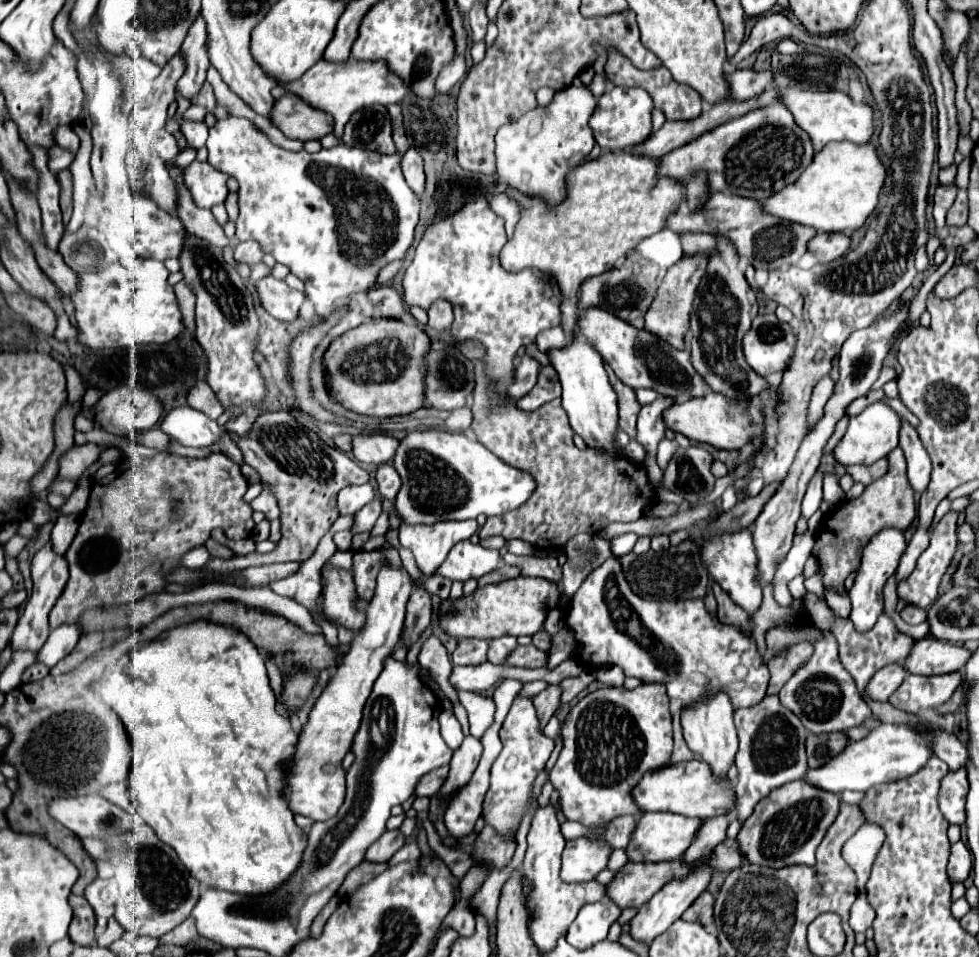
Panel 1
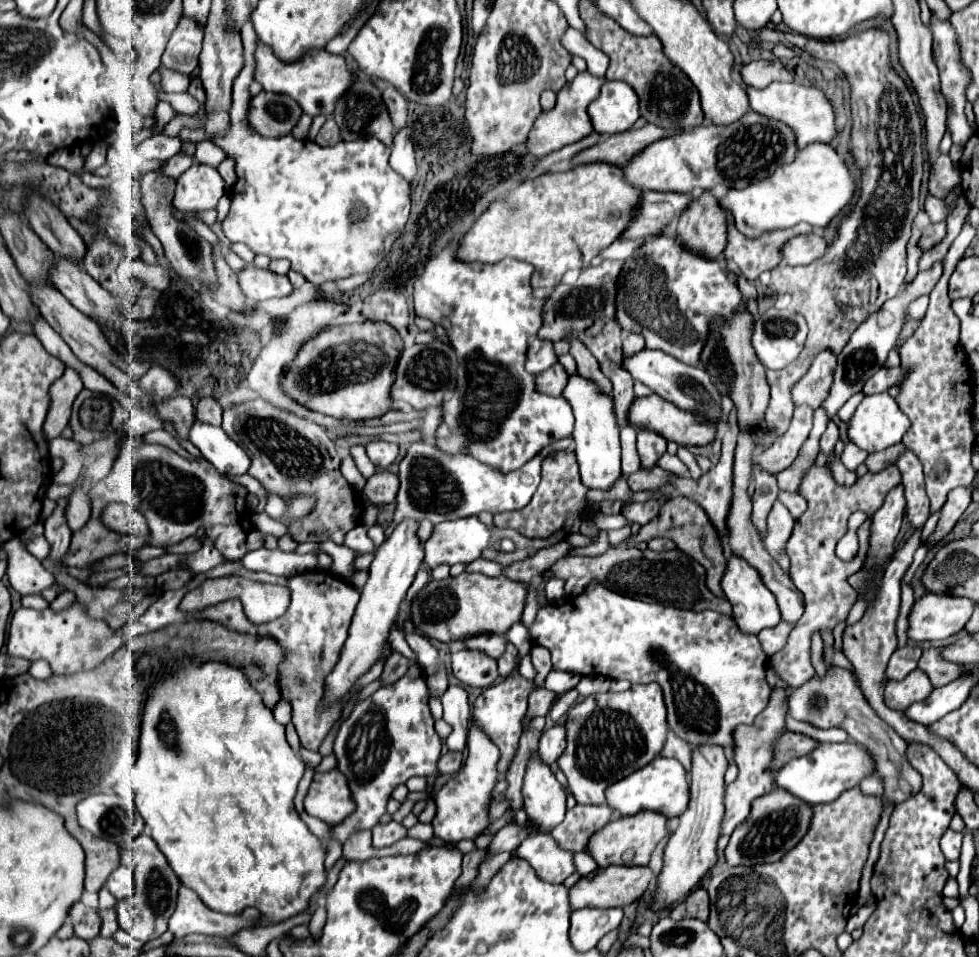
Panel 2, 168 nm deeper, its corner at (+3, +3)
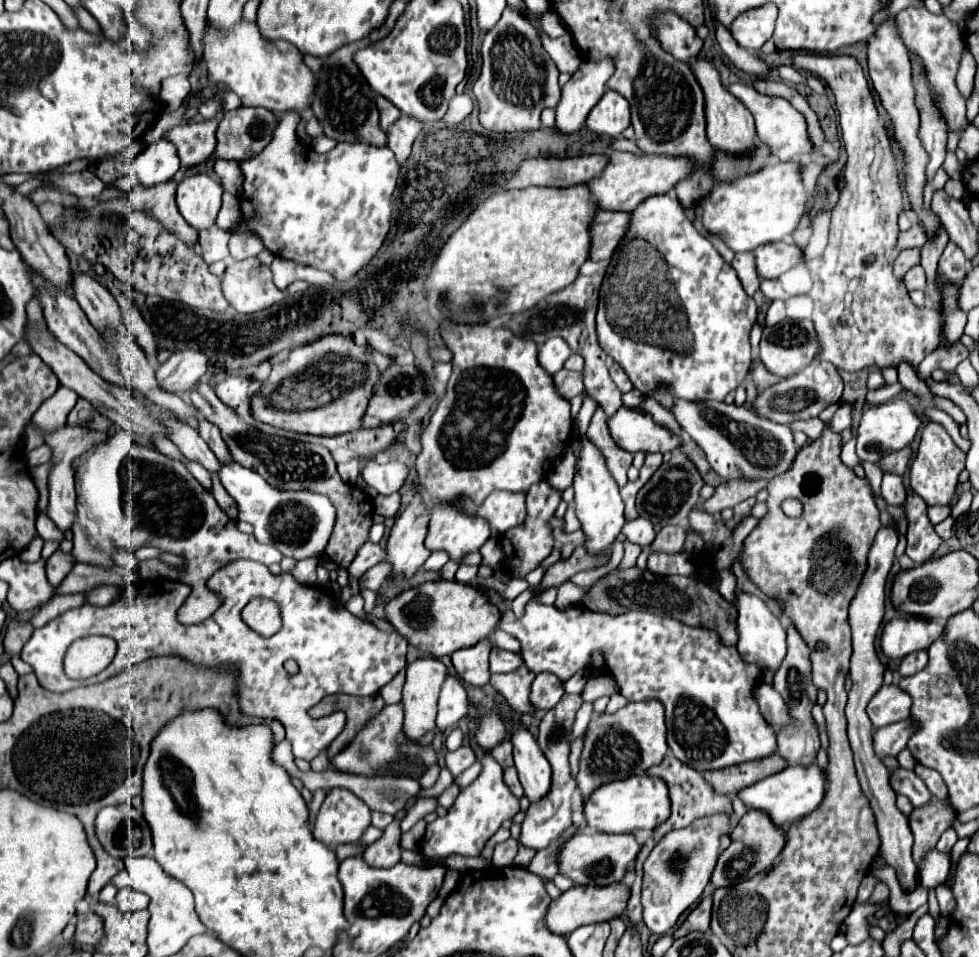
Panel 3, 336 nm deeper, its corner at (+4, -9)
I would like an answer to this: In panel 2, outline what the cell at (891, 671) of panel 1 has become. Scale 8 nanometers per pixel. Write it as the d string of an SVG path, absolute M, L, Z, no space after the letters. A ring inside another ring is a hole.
M909 644L903 648L897 648L889 660L887 678L889 680L903 680L909 672L913 672L917 668L921 652L923 650L919 646L909 646Z

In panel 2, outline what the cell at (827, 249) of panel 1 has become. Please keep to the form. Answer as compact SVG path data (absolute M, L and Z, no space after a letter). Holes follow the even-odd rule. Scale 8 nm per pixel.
M815 234L809 236L795 236L783 244L783 258L789 266L811 264L813 260L821 258L827 248L827 242Z

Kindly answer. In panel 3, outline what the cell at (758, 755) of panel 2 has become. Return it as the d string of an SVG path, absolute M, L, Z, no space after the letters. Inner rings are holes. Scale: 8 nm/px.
M726 812L704 816L694 820L688 828L668 832L650 852L644 862L644 884L642 884L642 906L644 924L650 932L662 936L680 918L680 914L692 906L704 892L710 876L714 872L716 860L720 856L722 836L730 836L734 828L734 818Z

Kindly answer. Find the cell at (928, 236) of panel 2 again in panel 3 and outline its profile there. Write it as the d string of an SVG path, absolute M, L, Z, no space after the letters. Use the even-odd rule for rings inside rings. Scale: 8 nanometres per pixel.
M910 248L910 250L902 250L900 256L894 262L894 274L896 276L904 276L912 266L920 264L920 250L918 248Z

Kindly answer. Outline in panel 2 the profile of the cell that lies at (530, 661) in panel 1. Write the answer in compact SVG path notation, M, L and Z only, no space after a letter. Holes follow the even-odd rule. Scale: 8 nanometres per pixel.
M533 646L533 648L531 648L531 658L533 658L533 668L535 668L535 678L533 678L535 688L543 688L547 674L553 670L553 666L551 666L551 656L549 656L547 648Z

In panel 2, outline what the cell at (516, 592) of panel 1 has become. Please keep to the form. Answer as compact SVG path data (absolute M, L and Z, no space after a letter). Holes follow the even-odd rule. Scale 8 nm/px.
M461 572L445 580L429 580L411 602L411 620L415 630L439 642L467 640L477 634L505 634L511 624L521 620L525 608L527 584L507 578L489 578L485 574Z

